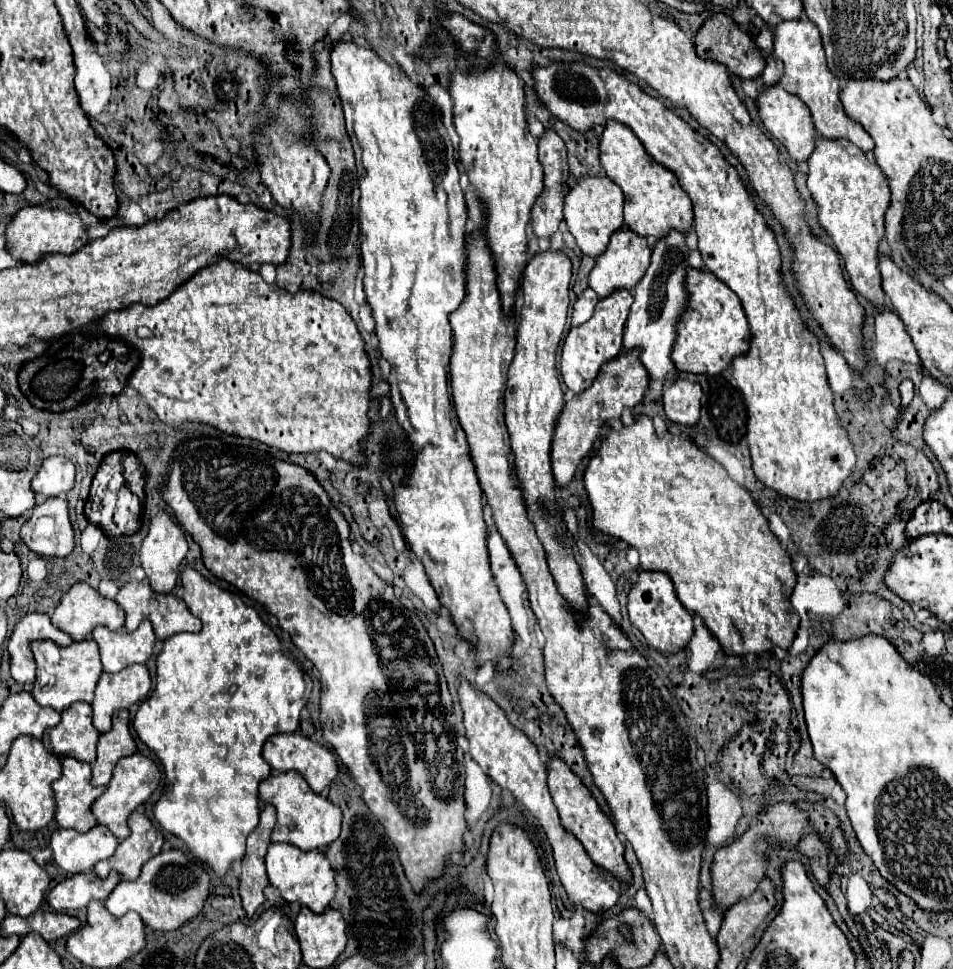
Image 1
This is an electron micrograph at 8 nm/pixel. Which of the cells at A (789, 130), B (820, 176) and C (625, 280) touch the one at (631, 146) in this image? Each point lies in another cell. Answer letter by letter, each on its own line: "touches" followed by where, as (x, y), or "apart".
A: apart
B: apart
C: touches (634, 231)

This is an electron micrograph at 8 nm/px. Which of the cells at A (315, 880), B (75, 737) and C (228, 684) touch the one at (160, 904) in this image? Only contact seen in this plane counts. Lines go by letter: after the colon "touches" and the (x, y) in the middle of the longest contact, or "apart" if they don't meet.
A: apart
B: apart
C: touches (201, 863)

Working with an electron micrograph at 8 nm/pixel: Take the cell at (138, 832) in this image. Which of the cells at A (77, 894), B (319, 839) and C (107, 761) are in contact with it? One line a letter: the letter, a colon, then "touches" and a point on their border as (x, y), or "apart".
A: touches (107, 874)
B: apart
C: apart

